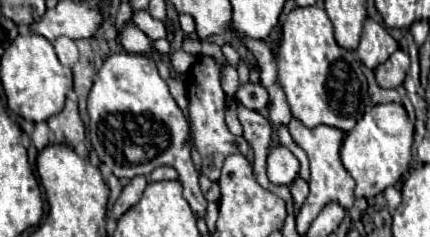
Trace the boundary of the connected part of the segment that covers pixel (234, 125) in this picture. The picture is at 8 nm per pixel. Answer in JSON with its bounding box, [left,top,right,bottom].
[226,97,242,137]

